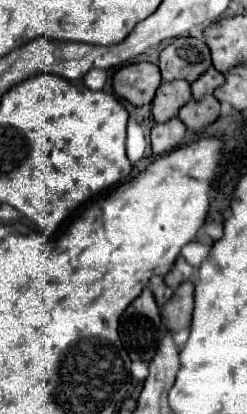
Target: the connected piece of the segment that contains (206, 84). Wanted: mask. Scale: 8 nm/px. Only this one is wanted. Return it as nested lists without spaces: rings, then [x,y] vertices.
[[[211,67],[205,75],[201,75],[201,79],[197,79],[197,83],[191,85],[193,99],[195,99],[195,101],[203,99],[205,95],[213,93],[213,91],[215,91],[217,87],[221,87],[223,83],[225,83],[225,77],[223,77],[219,71],[215,71],[215,67]]]

